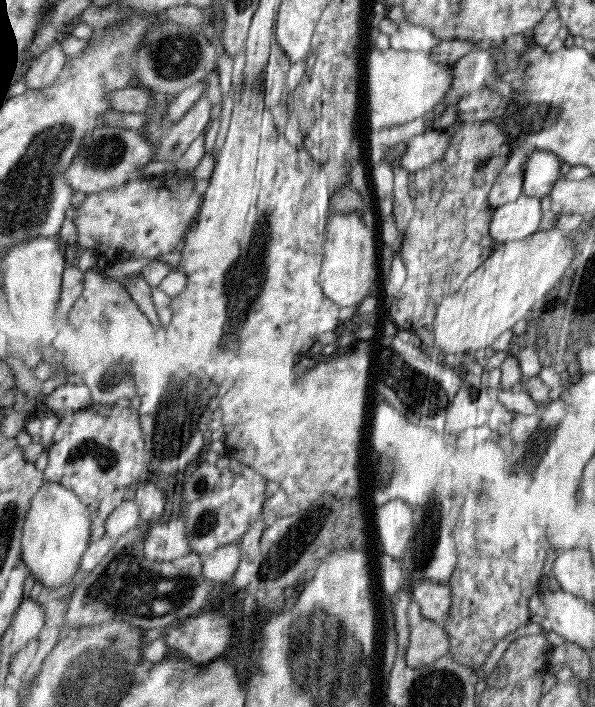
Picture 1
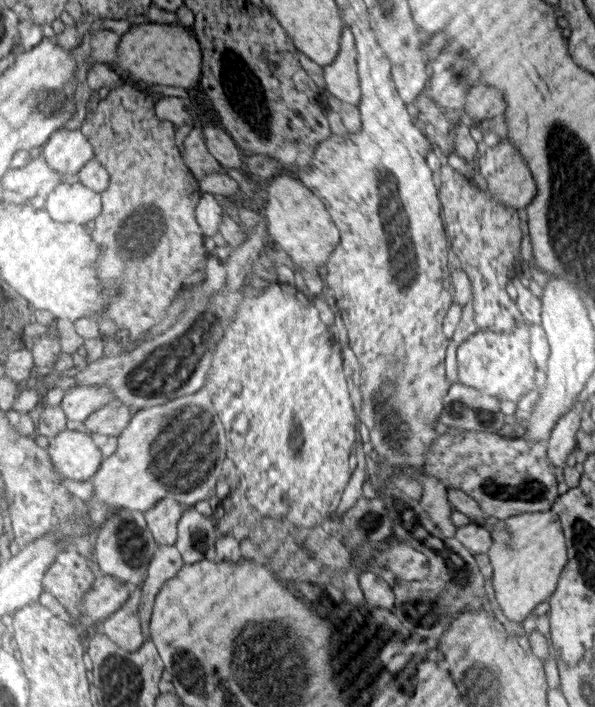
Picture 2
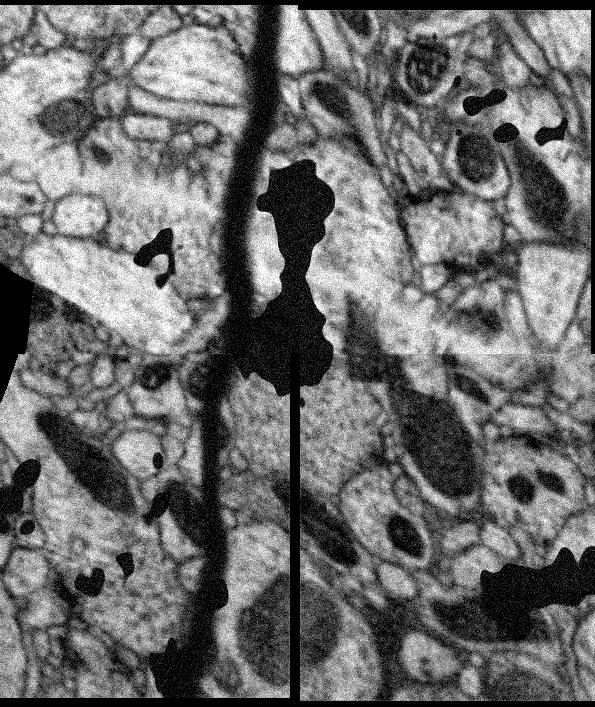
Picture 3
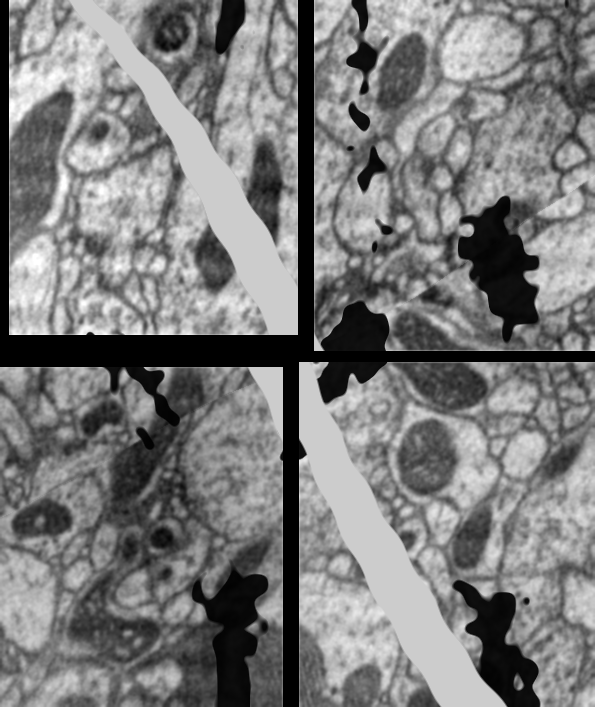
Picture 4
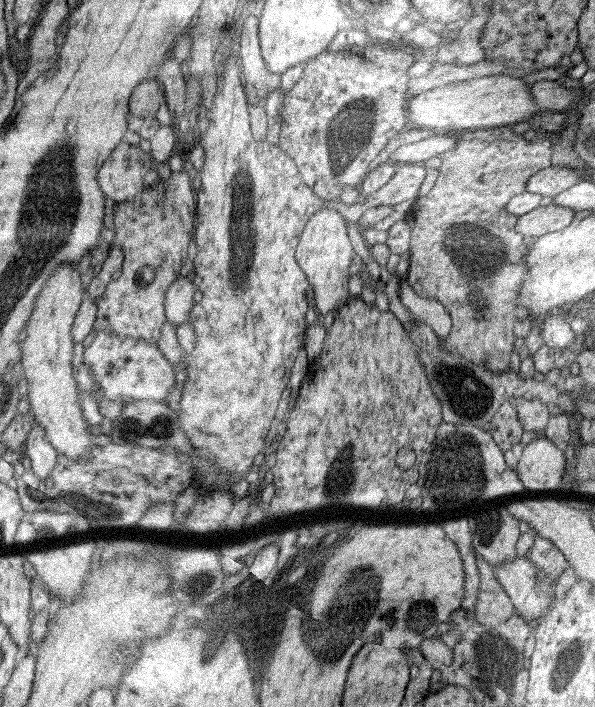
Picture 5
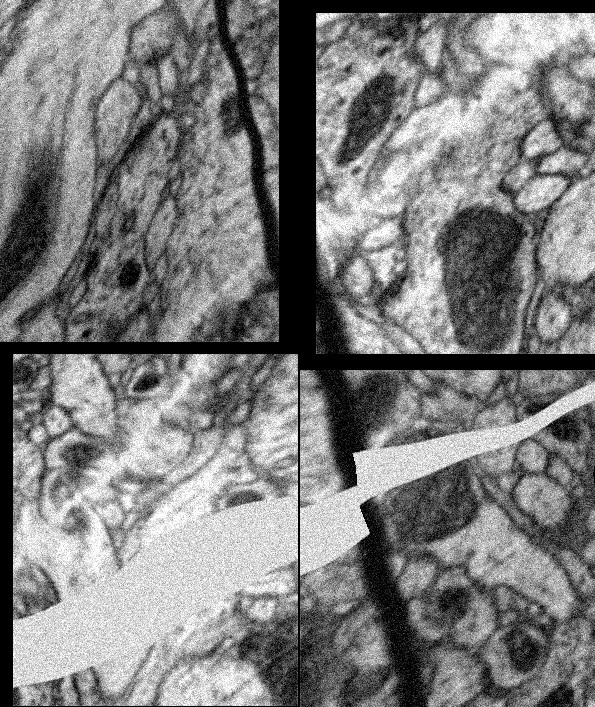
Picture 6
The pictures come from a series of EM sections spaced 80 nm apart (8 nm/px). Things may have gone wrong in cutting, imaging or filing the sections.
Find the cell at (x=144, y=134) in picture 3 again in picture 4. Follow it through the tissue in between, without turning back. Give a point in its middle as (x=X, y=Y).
(x=487, y=104)

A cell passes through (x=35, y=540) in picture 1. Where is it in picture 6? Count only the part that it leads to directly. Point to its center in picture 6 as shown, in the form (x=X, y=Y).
(x=69, y=543)

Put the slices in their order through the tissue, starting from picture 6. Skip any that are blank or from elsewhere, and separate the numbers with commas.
6, 5, 2, 4, 1, 3

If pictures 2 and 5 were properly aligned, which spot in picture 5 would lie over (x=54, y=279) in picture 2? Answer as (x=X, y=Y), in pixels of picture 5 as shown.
(x=551, y=281)

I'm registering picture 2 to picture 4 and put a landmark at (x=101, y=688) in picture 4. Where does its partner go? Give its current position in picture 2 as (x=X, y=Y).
(x=459, y=654)

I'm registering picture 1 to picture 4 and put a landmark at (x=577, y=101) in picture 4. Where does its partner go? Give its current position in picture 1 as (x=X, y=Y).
(x=526, y=132)

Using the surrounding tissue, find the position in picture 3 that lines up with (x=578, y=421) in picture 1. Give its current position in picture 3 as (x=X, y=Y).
(x=22, y=418)

